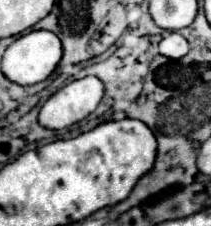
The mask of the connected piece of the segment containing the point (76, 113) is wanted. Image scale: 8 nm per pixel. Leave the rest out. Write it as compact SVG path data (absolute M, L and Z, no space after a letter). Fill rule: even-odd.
M95 76L69 82L43 104L39 112L39 124L51 130L61 130L81 122L99 106L103 90L103 82Z

